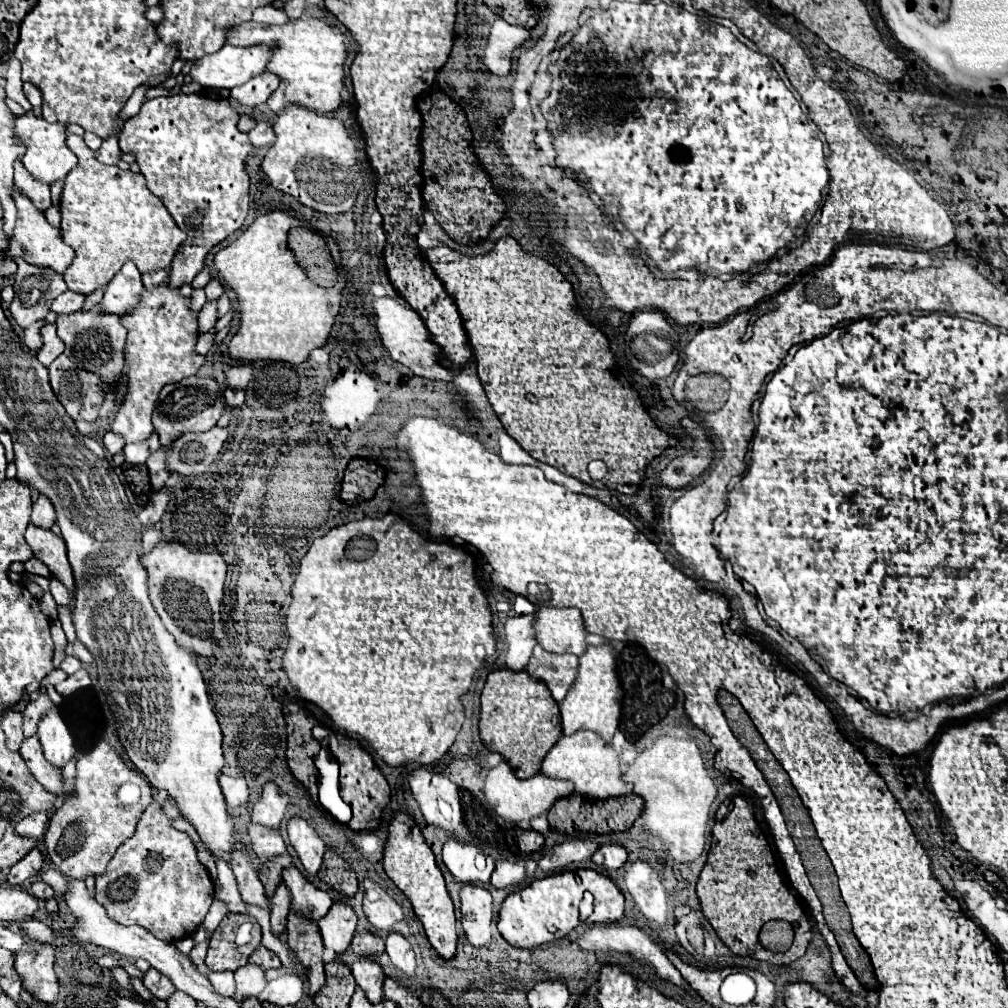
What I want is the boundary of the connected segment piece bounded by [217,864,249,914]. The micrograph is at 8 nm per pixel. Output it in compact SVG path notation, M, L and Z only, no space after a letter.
M217 864L217 886L219 886L217 896L225 902L229 912L233 912L233 914L249 914L245 902L239 896L237 880L235 880L229 864Z

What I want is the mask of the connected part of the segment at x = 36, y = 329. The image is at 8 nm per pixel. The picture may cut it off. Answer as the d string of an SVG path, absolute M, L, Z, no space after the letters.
M39 320L39 322L31 324L31 328L27 328L27 330L25 330L25 336L23 336L23 342L25 342L31 350L35 350L35 352L41 350L41 328L43 328L43 326L45 326L45 320Z

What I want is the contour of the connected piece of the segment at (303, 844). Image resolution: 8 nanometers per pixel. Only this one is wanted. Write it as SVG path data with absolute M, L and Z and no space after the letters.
M295 816L287 824L287 832L289 832L289 842L297 850L305 870L309 874L317 874L321 868L325 844L319 838L319 834L315 832L315 828L309 822L305 822L303 818Z

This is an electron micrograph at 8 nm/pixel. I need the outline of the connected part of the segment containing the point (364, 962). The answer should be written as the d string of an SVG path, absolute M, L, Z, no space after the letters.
M361 958L351 966L351 970L353 970L353 976L357 980L357 986L365 990L367 1000L373 1004L381 1002L383 1000L385 974L383 974L383 968L377 964L377 960Z

